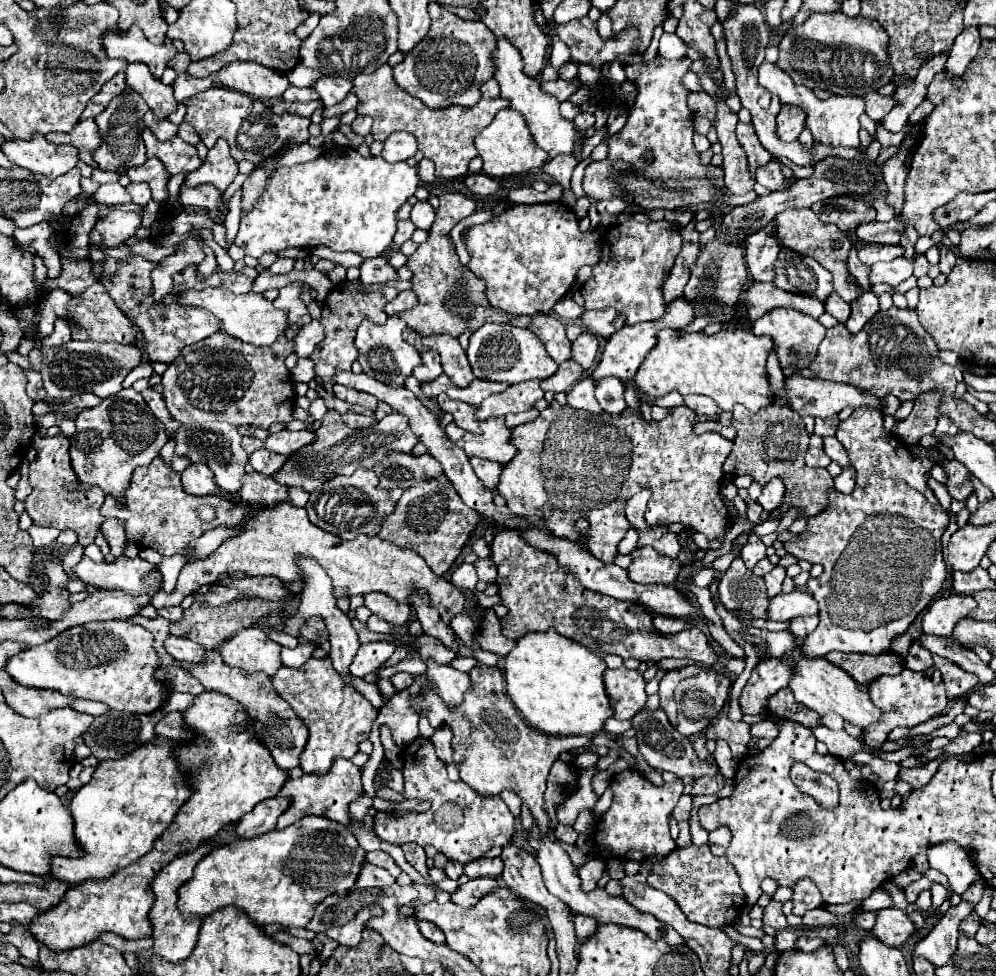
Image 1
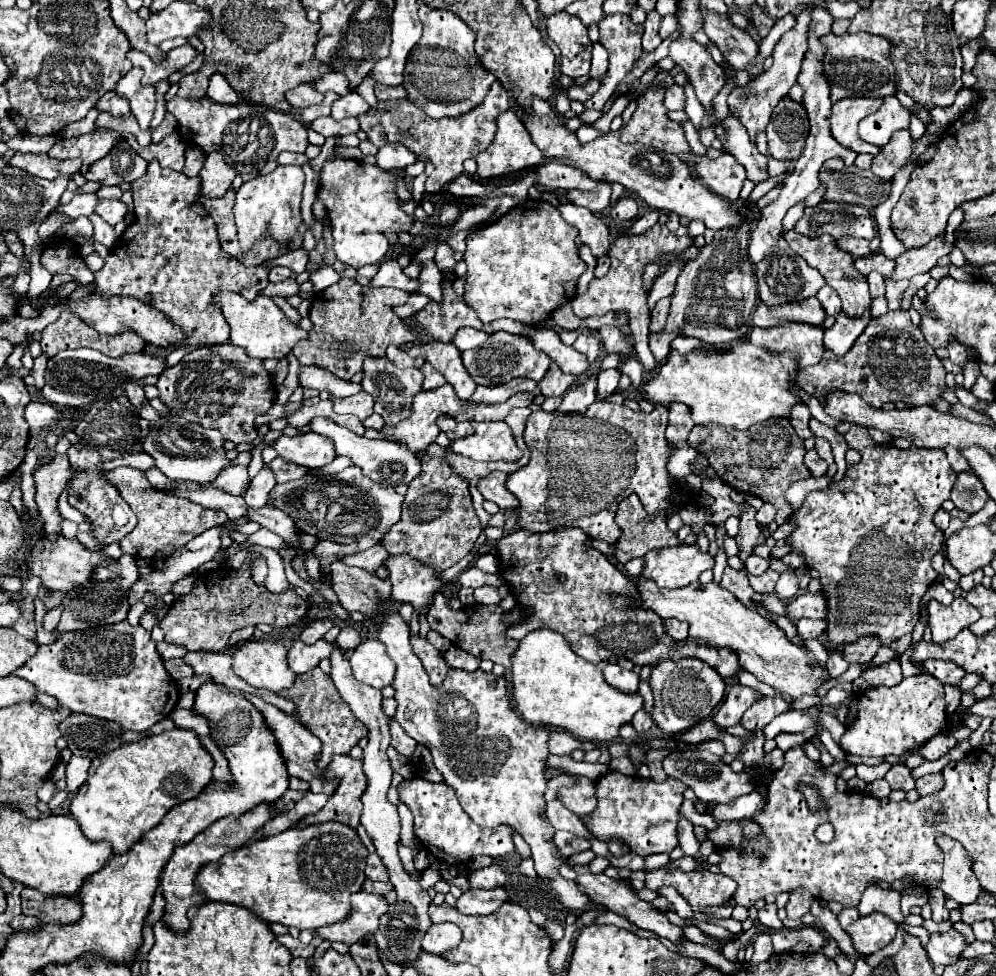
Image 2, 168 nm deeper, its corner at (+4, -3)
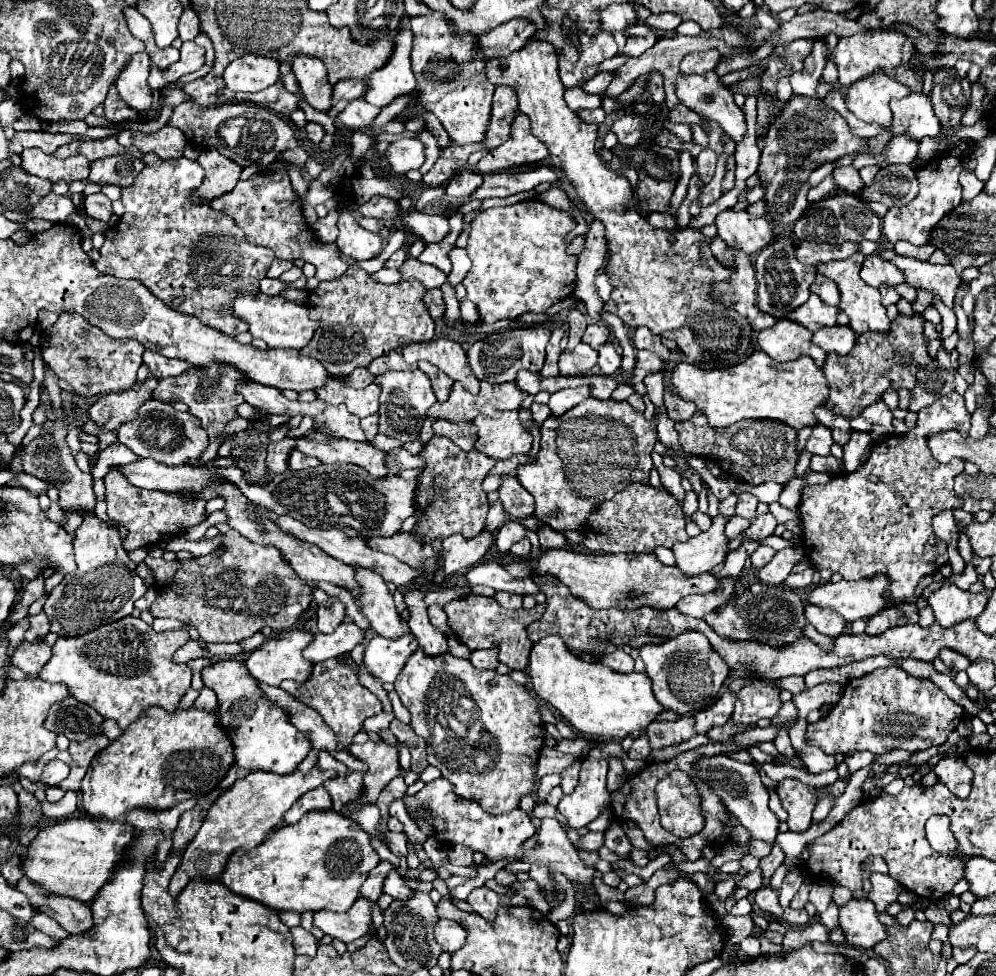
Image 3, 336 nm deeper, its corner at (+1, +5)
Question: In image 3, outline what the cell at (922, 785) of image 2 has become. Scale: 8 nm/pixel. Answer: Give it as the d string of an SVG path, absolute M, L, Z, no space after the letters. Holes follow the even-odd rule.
M958 752L950 754L948 758L940 760L934 766L934 774L938 776L938 782L948 786L948 790L960 798L966 798L970 794L970 782L972 782L972 772L964 766L962 758Z

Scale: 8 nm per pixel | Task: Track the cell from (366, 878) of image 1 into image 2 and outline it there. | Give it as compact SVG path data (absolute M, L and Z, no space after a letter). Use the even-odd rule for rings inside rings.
M365 880L363 884L363 890L365 892L373 892L373 894L387 894L389 890L393 890L393 884L391 882L371 882L371 880Z

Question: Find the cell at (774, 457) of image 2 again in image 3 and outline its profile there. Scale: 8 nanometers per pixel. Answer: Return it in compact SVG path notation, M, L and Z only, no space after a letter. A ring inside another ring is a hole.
M696 410L692 420L676 424L680 432L680 444L688 454L714 460L722 472L730 478L744 480L748 484L762 484L766 480L788 482L798 464L796 430L778 420L744 420L728 428L712 428L703 412Z

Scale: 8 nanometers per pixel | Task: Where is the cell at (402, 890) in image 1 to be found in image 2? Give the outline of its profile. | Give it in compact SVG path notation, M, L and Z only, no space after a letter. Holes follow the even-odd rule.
M357 892L351 896L351 912L345 920L317 928L317 936L331 942L355 944L367 934L375 934L379 928L379 916L387 912L387 902L383 896L369 892Z

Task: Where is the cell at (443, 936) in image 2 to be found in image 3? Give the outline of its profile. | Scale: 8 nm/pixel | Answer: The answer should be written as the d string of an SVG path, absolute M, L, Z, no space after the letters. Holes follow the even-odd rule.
M438 920L434 926L434 940L442 946L444 952L456 952L464 946L466 940L466 932L460 924L456 924L454 920Z

